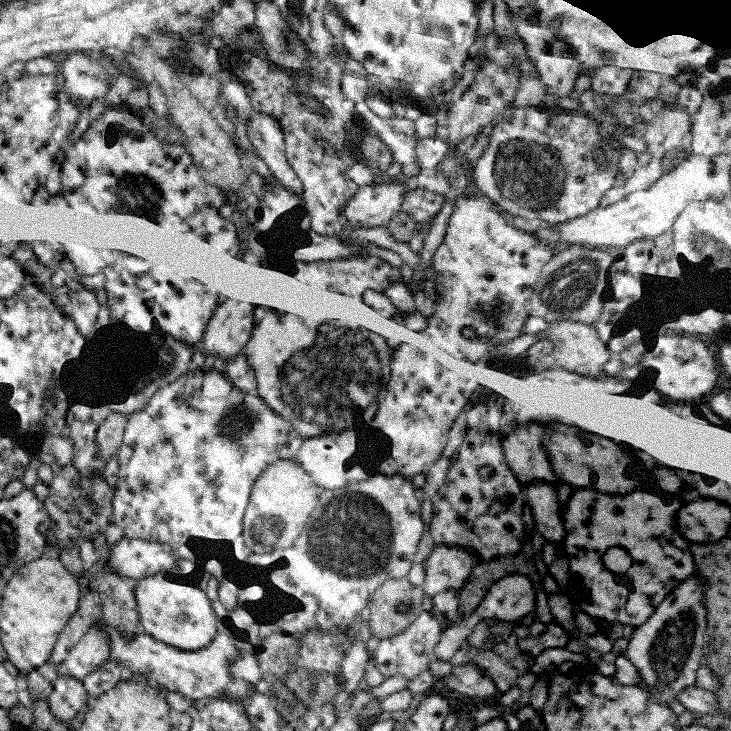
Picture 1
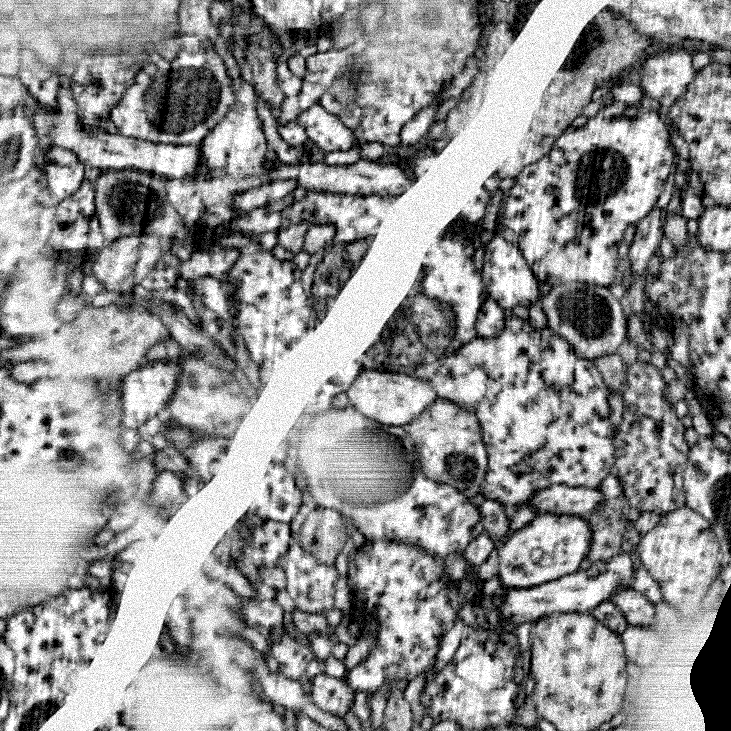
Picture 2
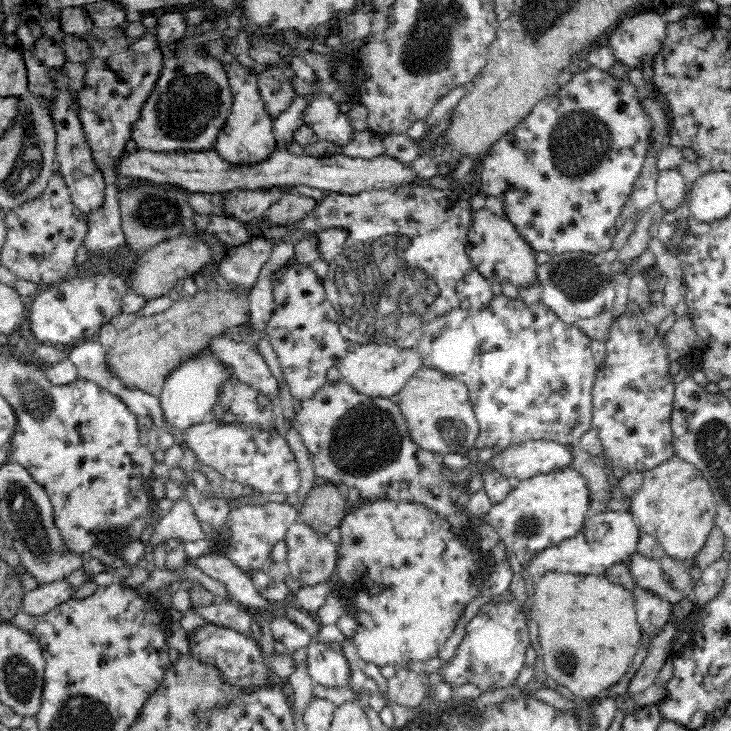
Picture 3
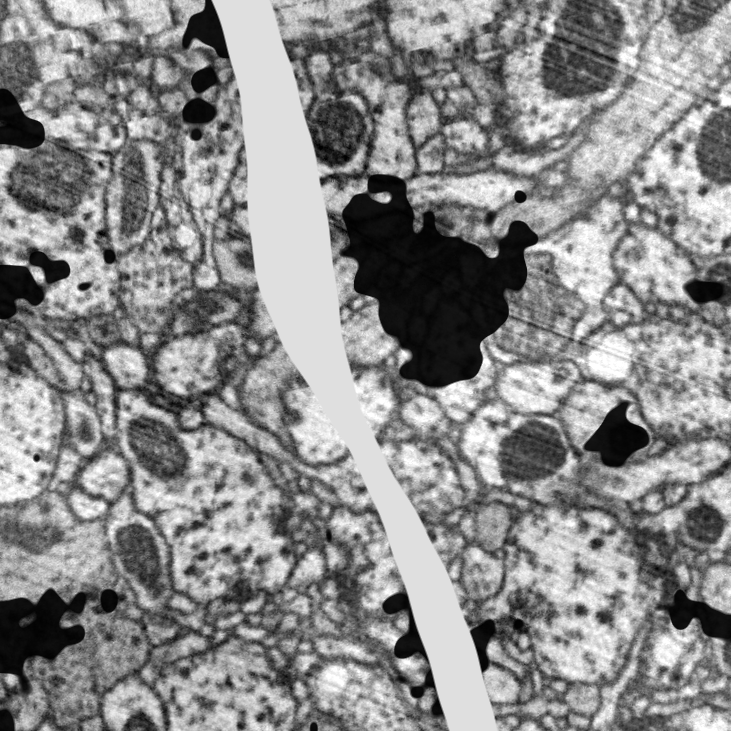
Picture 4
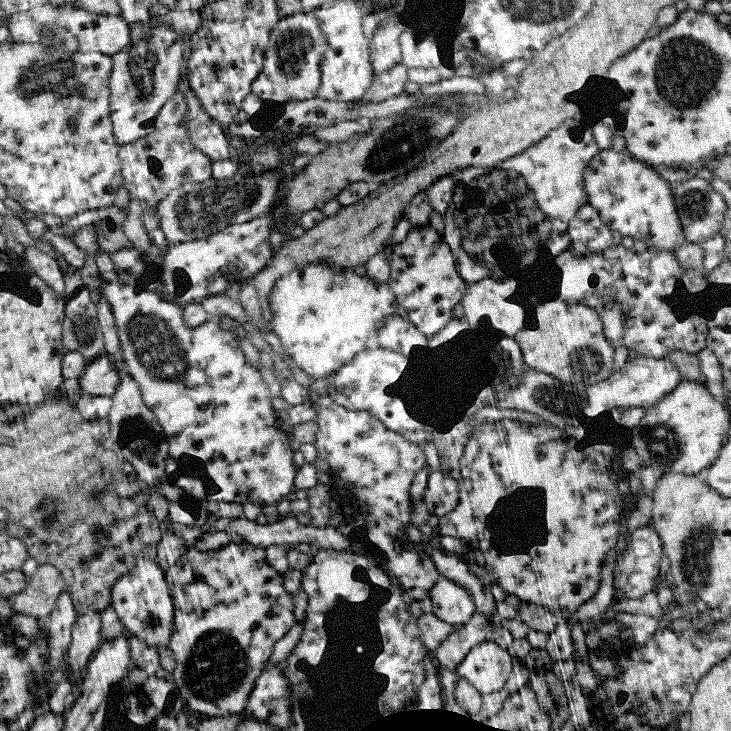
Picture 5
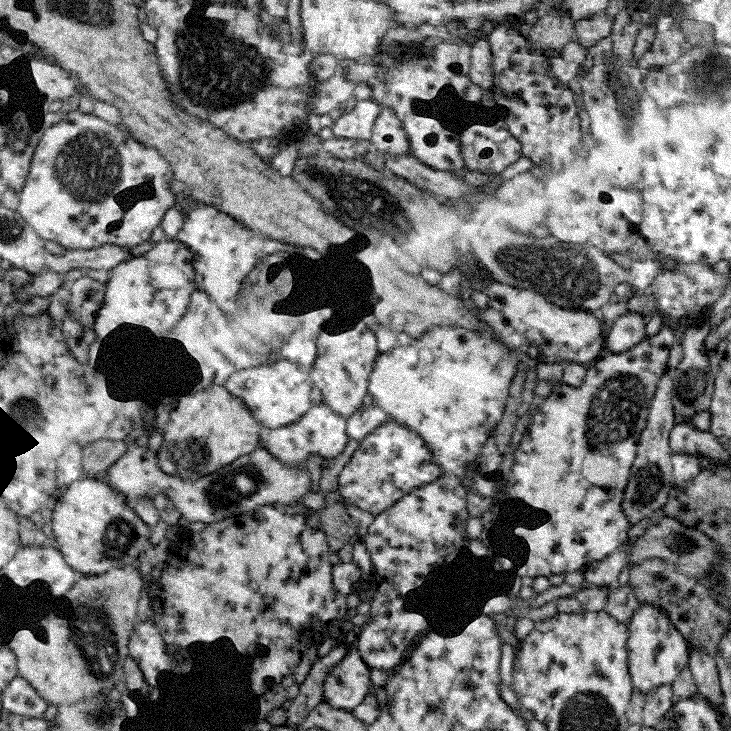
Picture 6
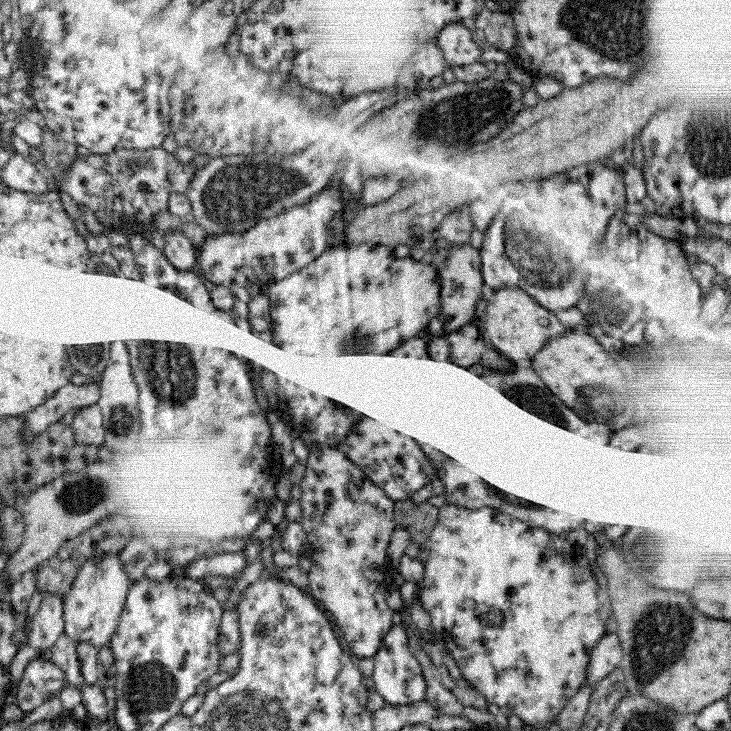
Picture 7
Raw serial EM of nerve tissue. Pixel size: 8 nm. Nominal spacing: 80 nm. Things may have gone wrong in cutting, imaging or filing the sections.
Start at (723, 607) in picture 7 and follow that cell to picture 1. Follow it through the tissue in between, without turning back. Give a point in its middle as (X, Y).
(198, 675)

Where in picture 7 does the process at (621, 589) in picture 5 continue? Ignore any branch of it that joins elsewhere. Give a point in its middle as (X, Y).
(609, 653)

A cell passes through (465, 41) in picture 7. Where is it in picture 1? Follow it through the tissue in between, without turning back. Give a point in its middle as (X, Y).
(374, 205)

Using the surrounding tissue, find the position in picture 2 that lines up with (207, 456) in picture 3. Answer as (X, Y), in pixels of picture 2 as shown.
(175, 448)

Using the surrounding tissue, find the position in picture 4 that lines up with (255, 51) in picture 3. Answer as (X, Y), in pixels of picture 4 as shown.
(398, 73)

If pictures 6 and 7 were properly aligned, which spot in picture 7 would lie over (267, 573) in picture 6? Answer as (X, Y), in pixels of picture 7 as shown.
(488, 575)

